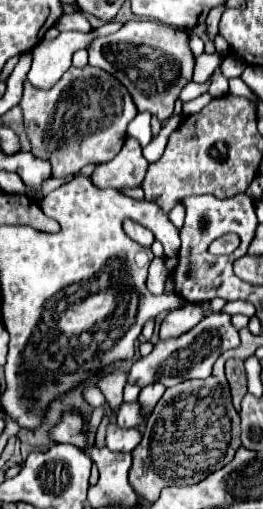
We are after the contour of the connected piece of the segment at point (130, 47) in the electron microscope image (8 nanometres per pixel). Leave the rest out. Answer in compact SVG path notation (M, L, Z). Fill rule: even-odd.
M129 21L117 33L93 39L91 45L87 45L87 53L89 65L109 71L129 89L139 111L159 115L161 121L173 115L175 99L191 81L195 65L187 33L155 21Z

